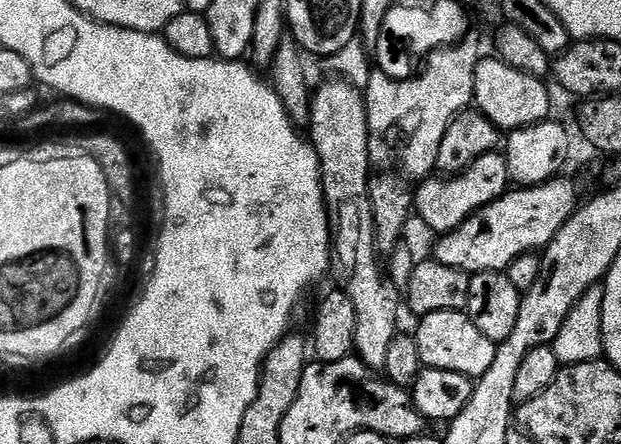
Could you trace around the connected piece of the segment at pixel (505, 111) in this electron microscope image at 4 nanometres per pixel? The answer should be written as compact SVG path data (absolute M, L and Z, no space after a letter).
M493 55L483 56L474 72L474 105L485 117L492 119L500 131L535 125L551 116L550 93L546 84L543 78L524 75L524 71L508 67L508 63Z

